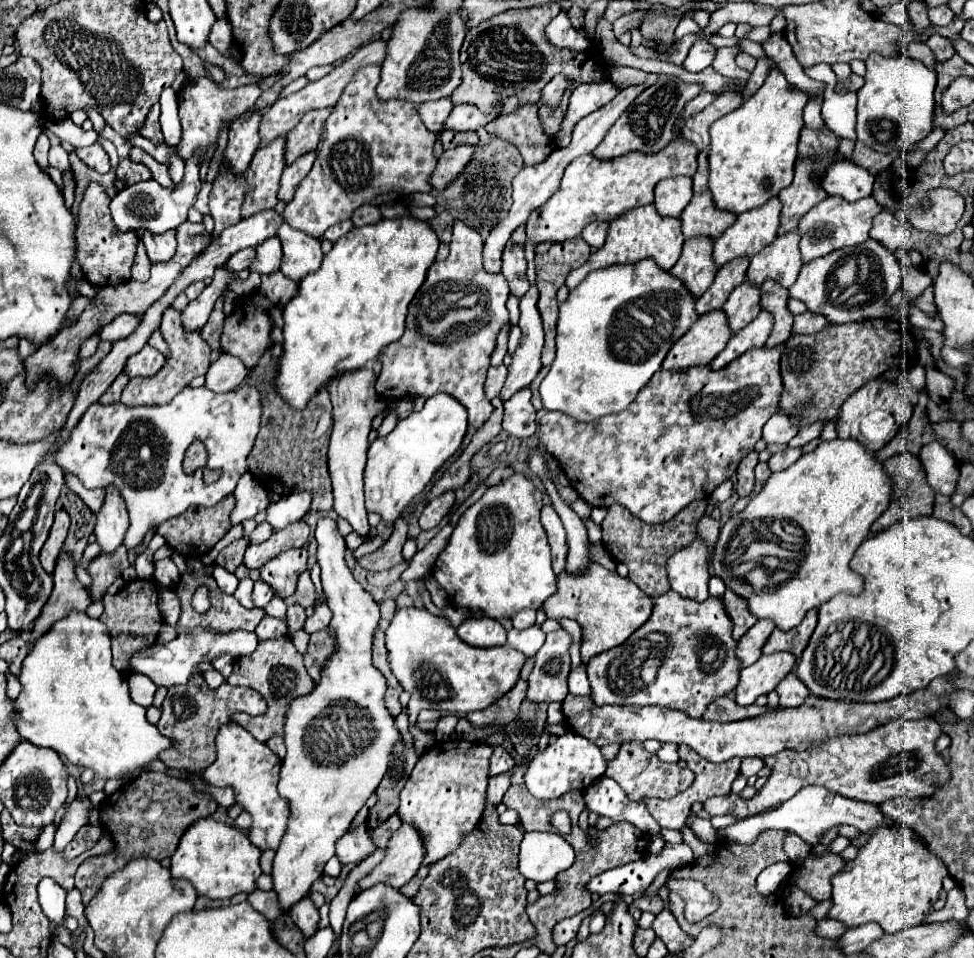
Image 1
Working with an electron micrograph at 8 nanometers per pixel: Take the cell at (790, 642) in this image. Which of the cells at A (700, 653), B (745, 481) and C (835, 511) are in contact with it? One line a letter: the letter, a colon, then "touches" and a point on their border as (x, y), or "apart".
A: apart
B: apart
C: touches (798, 623)

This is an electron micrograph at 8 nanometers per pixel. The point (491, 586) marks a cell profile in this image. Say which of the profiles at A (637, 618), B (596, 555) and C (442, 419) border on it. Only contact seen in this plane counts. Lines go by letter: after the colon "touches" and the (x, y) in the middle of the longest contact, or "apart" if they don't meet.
A: touches (554, 593)
B: apart
C: apart

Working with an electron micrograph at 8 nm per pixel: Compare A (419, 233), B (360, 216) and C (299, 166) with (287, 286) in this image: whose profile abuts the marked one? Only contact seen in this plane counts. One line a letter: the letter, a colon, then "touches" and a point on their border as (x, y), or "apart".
A: touches (295, 296)
B: apart
C: apart

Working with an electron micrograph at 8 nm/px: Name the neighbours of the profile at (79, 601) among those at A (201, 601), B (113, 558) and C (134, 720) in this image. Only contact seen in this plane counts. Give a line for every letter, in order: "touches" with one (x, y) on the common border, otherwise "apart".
A: apart
B: touches (90, 594)
C: touches (55, 622)

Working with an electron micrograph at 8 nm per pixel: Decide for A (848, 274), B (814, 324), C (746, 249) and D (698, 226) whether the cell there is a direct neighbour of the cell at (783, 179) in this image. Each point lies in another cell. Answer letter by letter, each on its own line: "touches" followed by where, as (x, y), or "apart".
A: apart
B: apart
C: touches (757, 206)
D: touches (710, 190)

